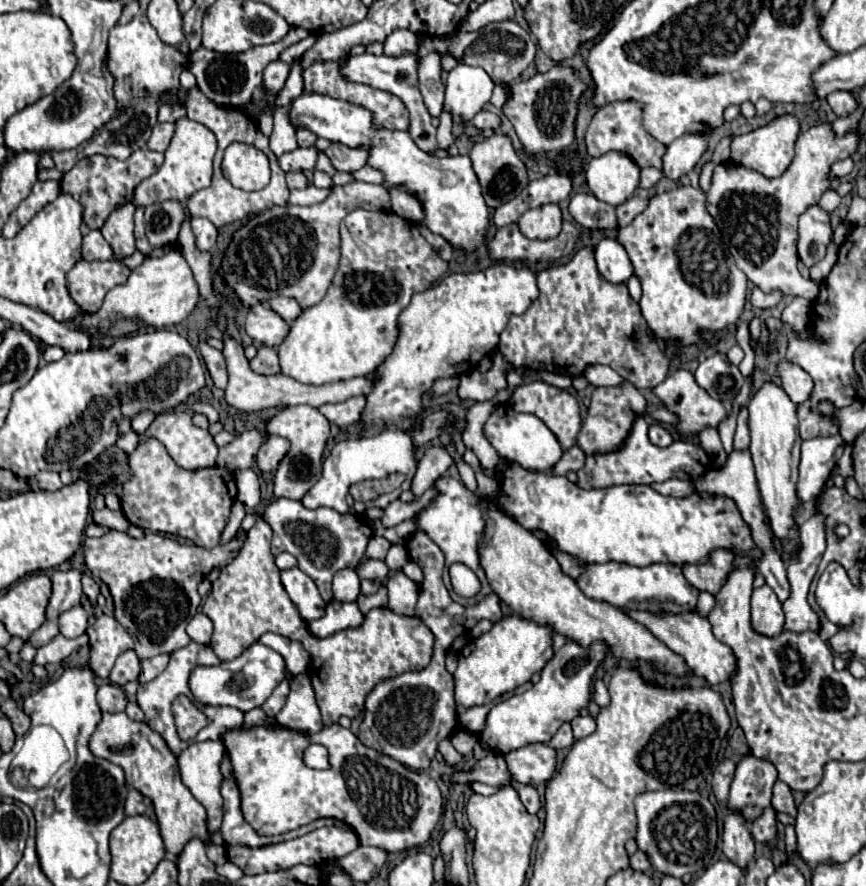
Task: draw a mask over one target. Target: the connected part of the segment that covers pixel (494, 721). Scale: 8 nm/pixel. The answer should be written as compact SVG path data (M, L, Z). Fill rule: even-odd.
M567 640L567 644L557 650L541 670L541 680L533 684L533 688L501 700L491 708L485 730L479 734L479 738L499 754L507 754L535 742L547 744L555 736L557 728L561 728L561 724L571 722L583 708L589 706L593 700L593 676L605 662L607 654L609 646L603 640L597 640L591 646L581 646L575 640Z

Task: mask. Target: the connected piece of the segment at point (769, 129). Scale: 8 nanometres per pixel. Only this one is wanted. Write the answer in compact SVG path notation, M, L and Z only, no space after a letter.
M795 116L775 118L771 124L767 124L763 128L757 128L749 134L733 138L731 160L739 166L745 166L749 170L755 170L755 172L763 174L765 178L777 178L787 170L787 166L793 160L793 146L795 146L797 134L799 134L799 122L797 122Z

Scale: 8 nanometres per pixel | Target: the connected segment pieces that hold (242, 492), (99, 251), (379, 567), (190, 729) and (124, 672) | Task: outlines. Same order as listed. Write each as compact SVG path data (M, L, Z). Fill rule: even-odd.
M247 468L247 470L241 470L237 476L235 476L235 480L237 480L237 500L239 502L243 502L247 508L255 508L257 504L259 504L259 476L251 470L251 468Z
M91 230L83 238L83 260L95 262L95 260L109 260L113 256L111 246L105 242L99 230Z
M363 560L359 568L359 578L371 578L371 580L385 580L389 574L389 568L383 560Z
M179 696L173 702L173 714L177 724L177 734L181 736L181 740L193 740L193 736L197 736L197 732L205 724L209 724L209 720L205 720L203 710L197 708L187 696Z
M127 650L127 652L119 654L119 658L115 660L109 680L117 686L125 686L127 682L137 680L139 674L141 674L141 662L133 650Z

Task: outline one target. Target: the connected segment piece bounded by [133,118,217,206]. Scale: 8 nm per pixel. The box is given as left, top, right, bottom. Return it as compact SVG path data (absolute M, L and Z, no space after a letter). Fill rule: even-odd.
M189 118L177 120L175 134L173 134L173 140L165 152L163 166L153 176L149 176L147 180L143 180L137 186L135 196L133 196L133 204L135 206L149 206L149 204L163 202L169 198L183 202L193 192L207 188L211 184L211 176L213 176L215 152L217 152L217 138L213 136L213 132L209 128L205 128L203 124L197 124Z

